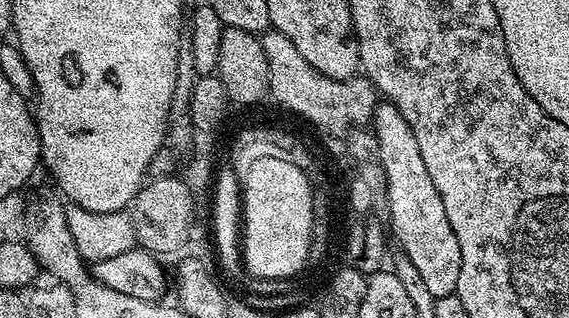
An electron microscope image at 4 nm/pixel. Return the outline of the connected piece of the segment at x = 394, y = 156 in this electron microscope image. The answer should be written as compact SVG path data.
M383 99L375 107L373 136L377 139L379 162L383 165L387 180L385 213L391 216L389 233L394 244L396 241L409 263L417 267L429 295L439 298L454 294L457 275L461 275L461 247L457 243L457 235L453 235L453 226L445 216L441 195L437 195L433 179L429 179L429 170L421 159L413 127L405 123L405 115L397 111L393 102Z

